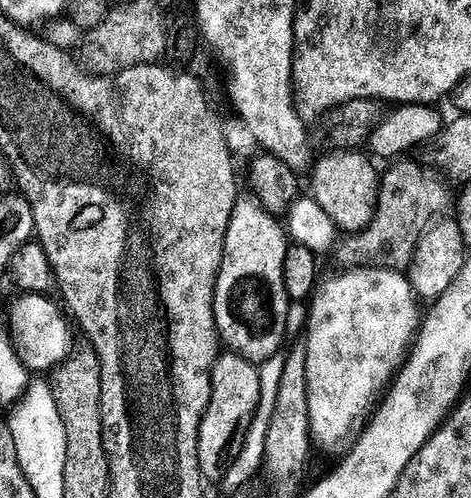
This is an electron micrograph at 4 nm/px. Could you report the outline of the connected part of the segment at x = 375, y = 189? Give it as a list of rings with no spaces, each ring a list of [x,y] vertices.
[[[360,150],[351,152],[330,152],[315,161],[310,172],[312,190],[310,196],[322,206],[341,233],[360,232],[368,226],[376,213],[376,203],[380,193],[381,173],[376,173],[377,165]]]

